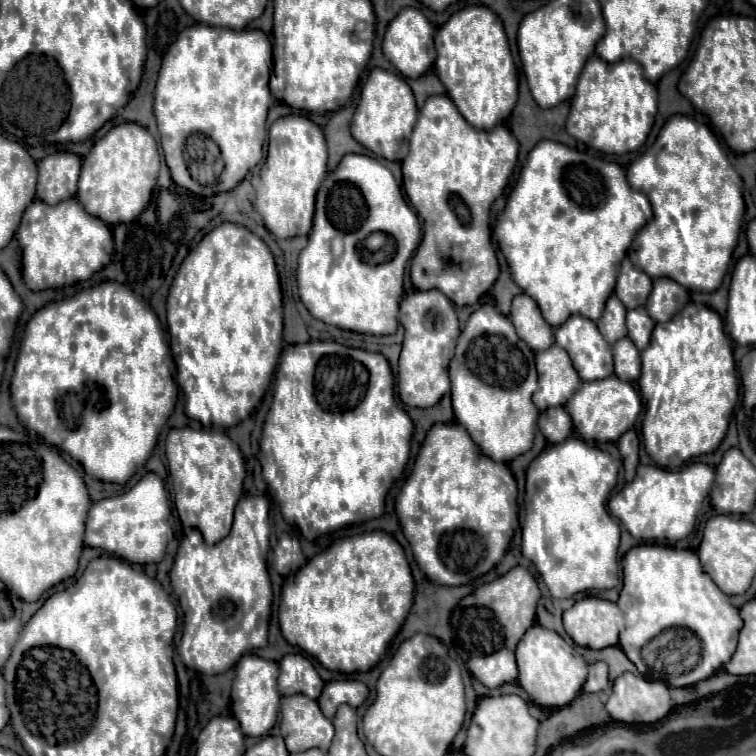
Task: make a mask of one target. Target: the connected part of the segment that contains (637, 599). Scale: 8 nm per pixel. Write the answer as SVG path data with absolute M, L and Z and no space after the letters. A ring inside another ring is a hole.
M640 544L628 550L622 562L624 588L618 604L624 610L626 628L620 634L620 648L634 662L640 674L646 672L648 664L648 676L652 680L662 678L668 686L678 688L692 686L710 678L720 664L732 658L742 628L738 608L730 604L728 596L716 588L710 576L704 576L696 552ZM642 646L644 660L640 656Z

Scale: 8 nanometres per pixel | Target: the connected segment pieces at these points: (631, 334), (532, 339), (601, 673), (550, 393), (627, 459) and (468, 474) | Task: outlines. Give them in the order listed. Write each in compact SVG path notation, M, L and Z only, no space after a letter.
M634 308L626 314L626 326L628 326L628 338L636 344L636 348L644 350L650 342L654 320L646 314L644 308Z
M528 294L514 296L510 320L512 320L518 336L532 350L536 350L536 352L544 350L554 342L552 326L542 318L538 304Z
M604 662L590 664L588 680L584 684L584 692L600 692L608 686L608 666Z
M558 344L536 354L536 370L538 390L534 392L532 402L538 410L564 406L580 386L580 376L574 370L568 352L564 352Z
M628 430L620 436L618 440L618 450L624 458L624 470L626 470L626 480L630 482L636 474L636 466L638 466L638 436L634 430Z
M434 424L416 456L396 514L420 570L444 586L462 586L490 572L512 540L506 466L482 454L460 424Z

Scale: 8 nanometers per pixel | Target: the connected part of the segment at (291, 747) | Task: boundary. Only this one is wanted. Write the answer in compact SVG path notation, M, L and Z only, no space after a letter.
M300 694L282 698L280 732L290 754L310 748L328 752L328 746L334 738L334 726L320 712L318 702Z

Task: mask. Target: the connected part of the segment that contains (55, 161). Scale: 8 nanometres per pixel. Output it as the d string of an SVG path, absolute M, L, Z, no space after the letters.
M58 152L38 162L38 190L36 196L46 204L58 204L76 194L80 174L80 156Z

